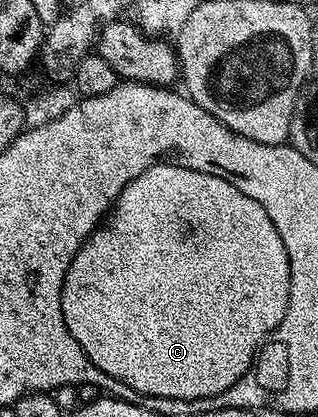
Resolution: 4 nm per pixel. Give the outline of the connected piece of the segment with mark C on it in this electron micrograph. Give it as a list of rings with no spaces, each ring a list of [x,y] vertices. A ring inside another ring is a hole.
[[[157,164],[144,170],[144,174],[132,178],[128,186],[124,186],[124,190],[114,201],[108,215],[86,237],[76,258],[72,258],[68,266],[68,274],[64,274],[60,306],[72,338],[76,338],[80,350],[84,350],[86,357],[97,368],[104,370],[104,374],[116,378],[116,382],[124,382],[124,386],[145,396],[199,400],[224,394],[228,386],[236,386],[236,382],[244,378],[244,374],[254,364],[270,333],[278,329],[280,322],[284,322],[289,297],[288,250],[284,250],[284,242],[280,234],[276,234],[276,226],[272,226],[272,218],[268,218],[268,210],[264,210],[264,206],[260,206],[256,198],[248,198],[248,194],[236,190],[232,182],[224,182],[224,178],[216,178],[216,174],[204,174],[200,170],[188,170],[184,166],[175,164]]]

